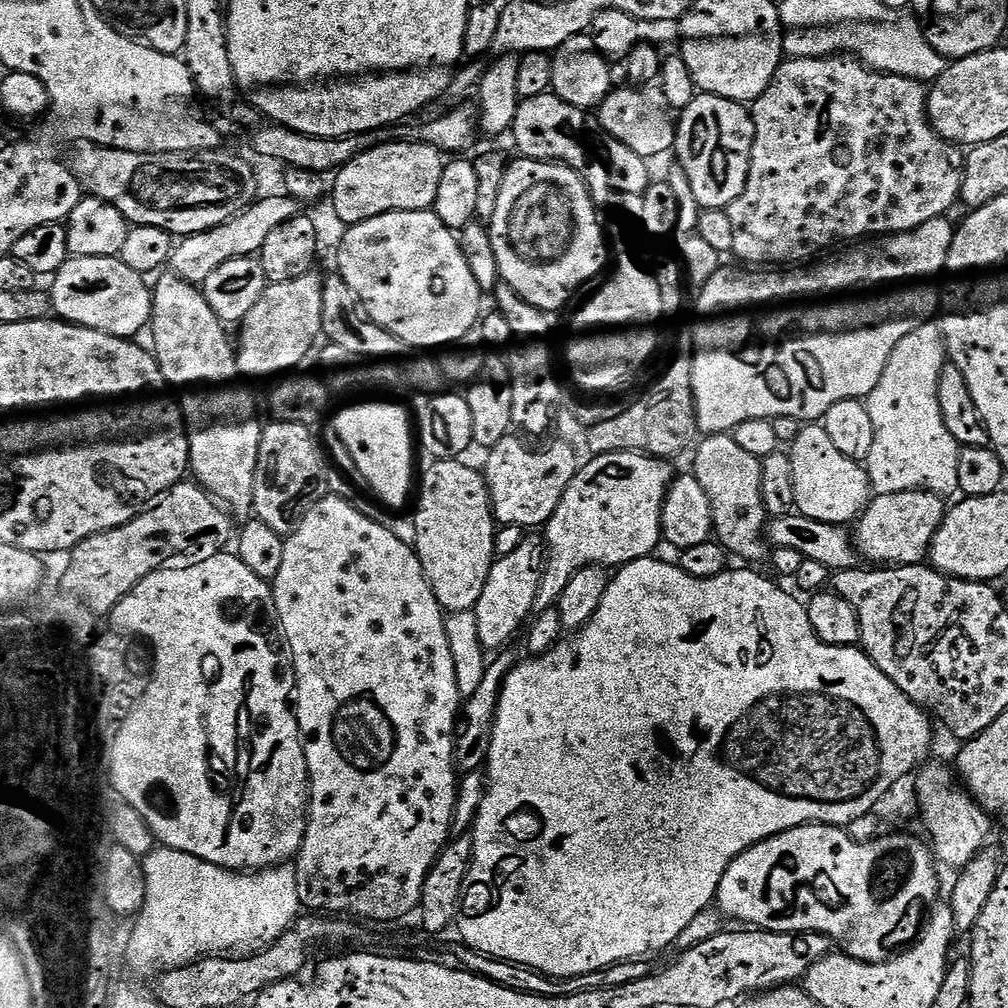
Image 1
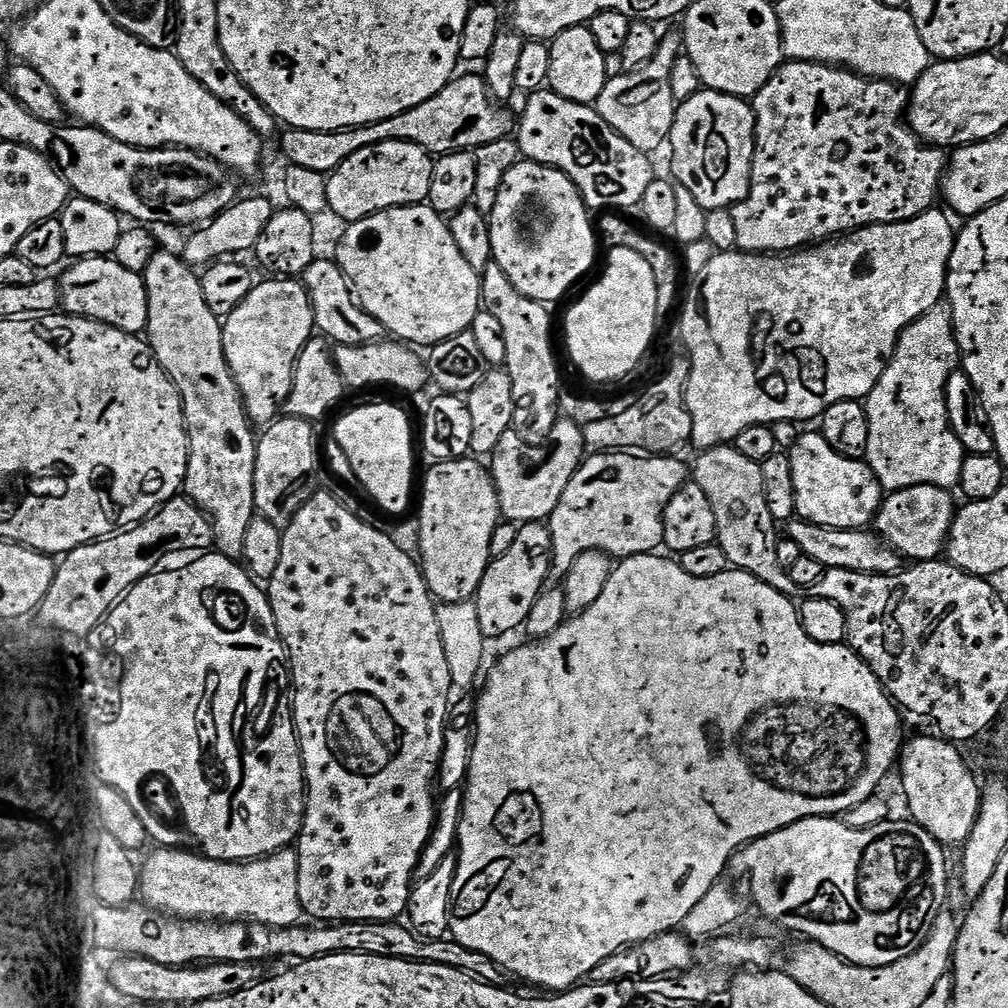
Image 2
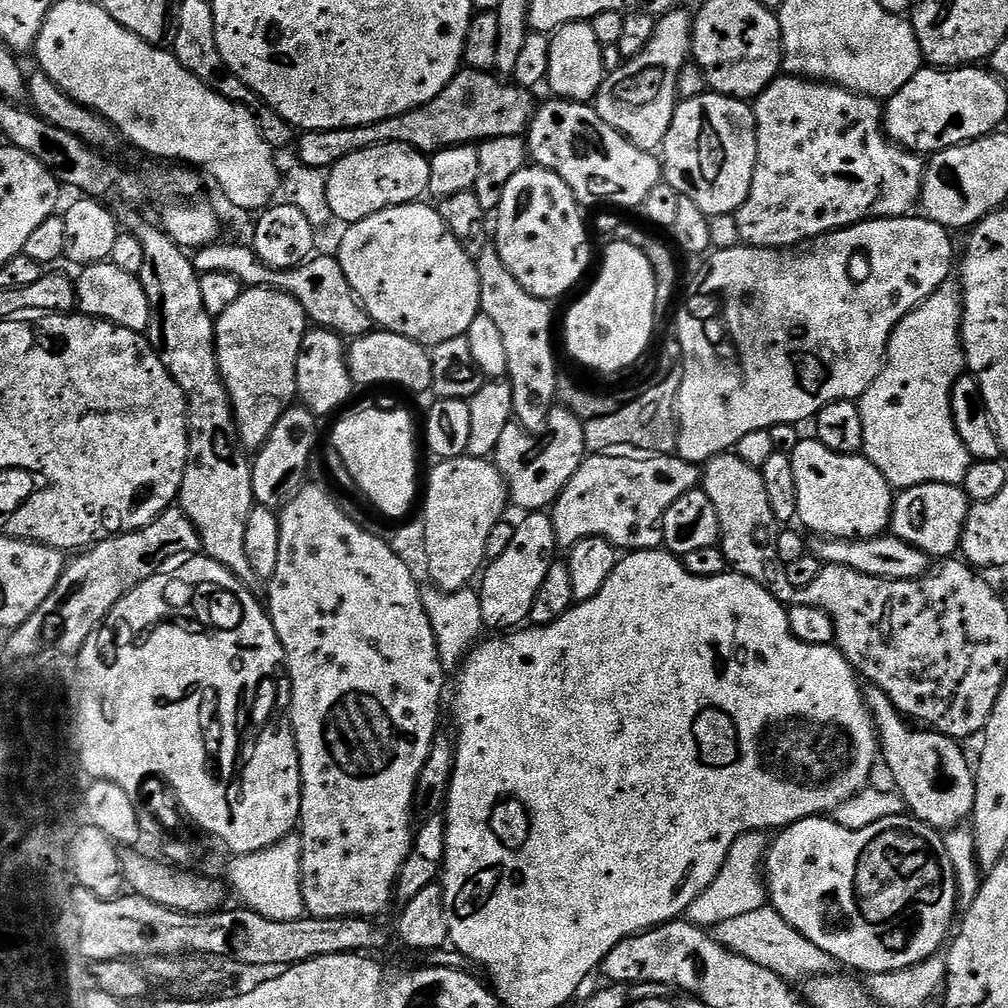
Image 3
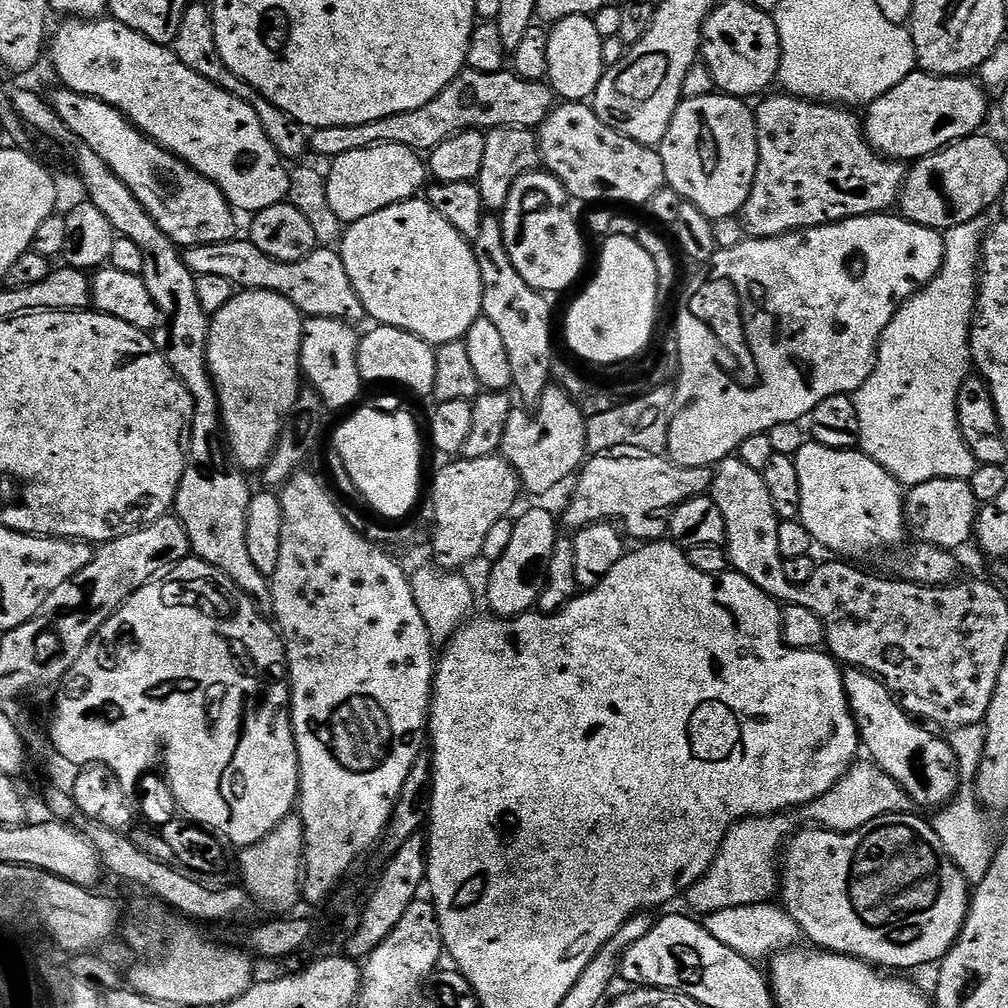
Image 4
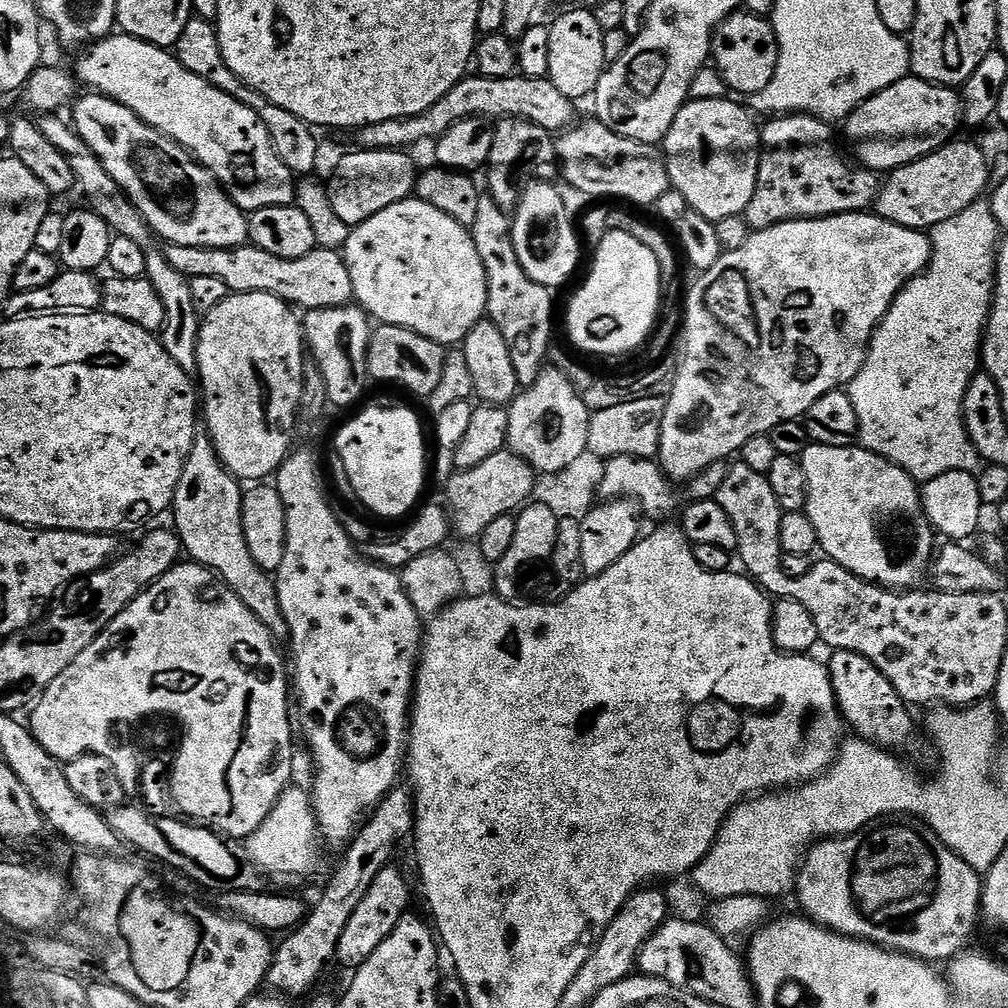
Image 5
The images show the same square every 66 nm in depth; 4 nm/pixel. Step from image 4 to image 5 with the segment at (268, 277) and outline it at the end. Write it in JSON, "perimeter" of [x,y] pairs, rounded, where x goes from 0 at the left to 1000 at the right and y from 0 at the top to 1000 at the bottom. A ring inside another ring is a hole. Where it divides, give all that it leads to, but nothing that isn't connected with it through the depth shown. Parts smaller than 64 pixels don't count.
{"perimeter":[[[249,242],[238,243],[237,246],[193,246],[192,244],[167,244],[162,247],[165,260],[177,268],[186,278],[192,276],[220,276],[224,280],[227,291],[259,290],[272,292],[277,298],[283,298],[287,304],[298,308],[307,306],[340,306],[350,301],[347,268],[343,264],[337,250],[328,250],[322,246],[313,246],[304,256],[272,256],[272,252],[264,252],[264,248],[256,248]]]}

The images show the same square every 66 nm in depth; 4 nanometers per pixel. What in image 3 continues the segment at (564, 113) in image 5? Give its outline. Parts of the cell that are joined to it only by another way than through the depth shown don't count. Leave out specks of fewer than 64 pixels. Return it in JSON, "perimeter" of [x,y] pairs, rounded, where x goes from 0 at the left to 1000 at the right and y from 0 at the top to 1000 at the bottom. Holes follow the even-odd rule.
{"perimeter":[[[461,66],[453,71],[449,79],[440,86],[438,93],[435,93],[435,97],[427,97],[427,101],[423,101],[411,109],[403,109],[394,115],[376,119],[374,123],[364,123],[354,127],[332,127],[331,129],[312,129],[311,131],[299,130],[296,135],[296,143],[298,139],[297,162],[309,167],[327,169],[339,157],[343,157],[360,147],[369,147],[372,143],[405,143],[408,147],[414,147],[417,151],[428,153],[438,151],[439,147],[445,147],[446,145],[479,141],[495,135],[520,135],[523,132],[525,123],[528,122],[529,92],[525,88],[517,87],[511,81],[499,83],[495,78],[499,79],[495,74],[488,71],[475,71],[472,67]]]}

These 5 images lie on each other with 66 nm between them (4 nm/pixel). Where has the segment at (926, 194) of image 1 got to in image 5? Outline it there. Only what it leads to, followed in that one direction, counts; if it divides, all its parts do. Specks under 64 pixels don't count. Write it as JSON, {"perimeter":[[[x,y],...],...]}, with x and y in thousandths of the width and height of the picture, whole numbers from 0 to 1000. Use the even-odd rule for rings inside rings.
{"perimeter":[[[770,113],[763,119],[766,120],[754,127],[752,185],[748,185],[748,196],[744,196],[744,204],[737,212],[743,227],[763,226],[781,218],[807,218],[840,210],[856,210],[868,203],[875,186],[874,176],[864,167],[850,165],[844,158],[837,159],[825,136],[826,124],[822,120],[797,113]]]}

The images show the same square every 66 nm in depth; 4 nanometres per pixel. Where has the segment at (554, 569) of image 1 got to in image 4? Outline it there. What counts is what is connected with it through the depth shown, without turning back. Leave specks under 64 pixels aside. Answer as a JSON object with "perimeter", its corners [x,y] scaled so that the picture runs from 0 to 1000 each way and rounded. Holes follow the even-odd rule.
{"perimeter":[[[591,450],[574,465],[575,477],[563,496],[560,516],[567,526],[596,518],[614,518],[631,538],[655,538],[661,532],[656,523],[661,510],[679,496],[699,491],[706,483],[707,471],[705,463],[673,462],[659,450]]]}

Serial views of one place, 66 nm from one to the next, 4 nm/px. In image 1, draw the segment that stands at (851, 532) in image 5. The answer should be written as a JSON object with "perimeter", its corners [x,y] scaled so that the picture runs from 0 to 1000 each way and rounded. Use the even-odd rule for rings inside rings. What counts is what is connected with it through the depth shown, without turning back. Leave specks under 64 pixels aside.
{"perimeter":[[[799,420],[784,441],[784,451],[788,462],[789,507],[793,511],[816,520],[841,522],[861,503],[867,489],[860,463],[827,446],[827,438],[823,438],[816,420]]]}

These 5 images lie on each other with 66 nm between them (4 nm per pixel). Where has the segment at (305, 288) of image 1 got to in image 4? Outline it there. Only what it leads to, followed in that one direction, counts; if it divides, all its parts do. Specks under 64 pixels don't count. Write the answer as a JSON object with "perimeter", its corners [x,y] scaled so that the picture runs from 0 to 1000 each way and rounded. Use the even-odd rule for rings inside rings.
{"perimeter":[[[235,289],[230,298],[209,314],[206,323],[206,369],[218,396],[218,416],[222,419],[225,443],[239,465],[261,465],[274,445],[282,418],[290,409],[294,392],[300,387],[298,336],[301,326],[300,311],[274,290]]]}

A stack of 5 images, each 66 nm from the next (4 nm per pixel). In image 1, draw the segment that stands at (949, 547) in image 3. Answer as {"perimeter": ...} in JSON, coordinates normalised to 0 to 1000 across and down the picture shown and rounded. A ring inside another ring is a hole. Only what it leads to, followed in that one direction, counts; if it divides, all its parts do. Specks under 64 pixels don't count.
{"perimeter":[[[892,488],[866,491],[861,503],[847,520],[849,546],[869,562],[916,560],[922,551],[927,530],[937,517],[938,500],[925,488]]]}

